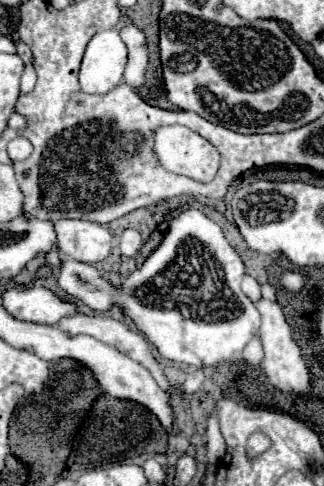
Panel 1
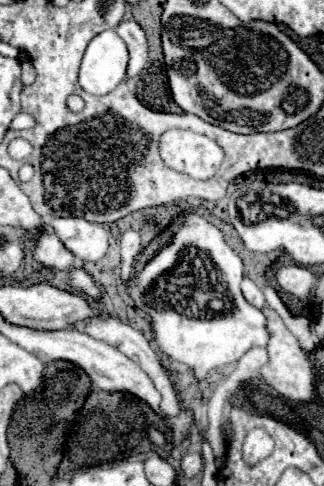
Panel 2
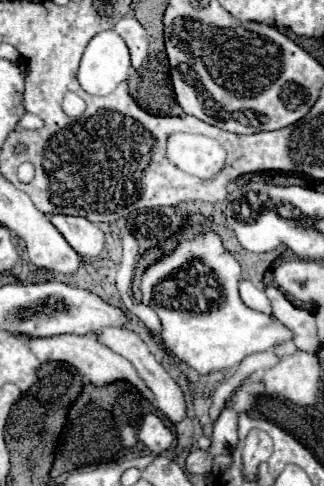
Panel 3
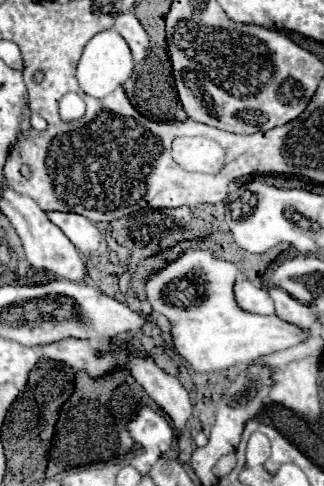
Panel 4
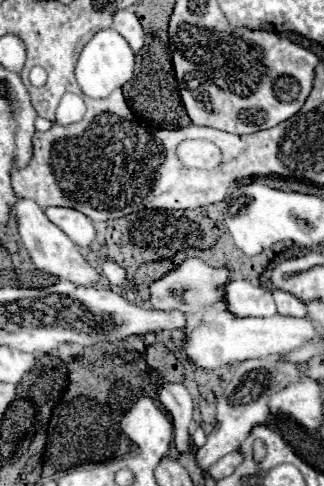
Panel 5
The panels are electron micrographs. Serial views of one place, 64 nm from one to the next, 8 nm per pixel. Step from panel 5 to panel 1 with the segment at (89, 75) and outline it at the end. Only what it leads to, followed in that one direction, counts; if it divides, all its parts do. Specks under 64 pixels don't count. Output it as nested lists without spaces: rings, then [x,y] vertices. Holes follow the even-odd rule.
[[[118,30],[92,36],[80,66],[80,88],[86,94],[106,94],[116,88],[126,68],[126,44]]]

